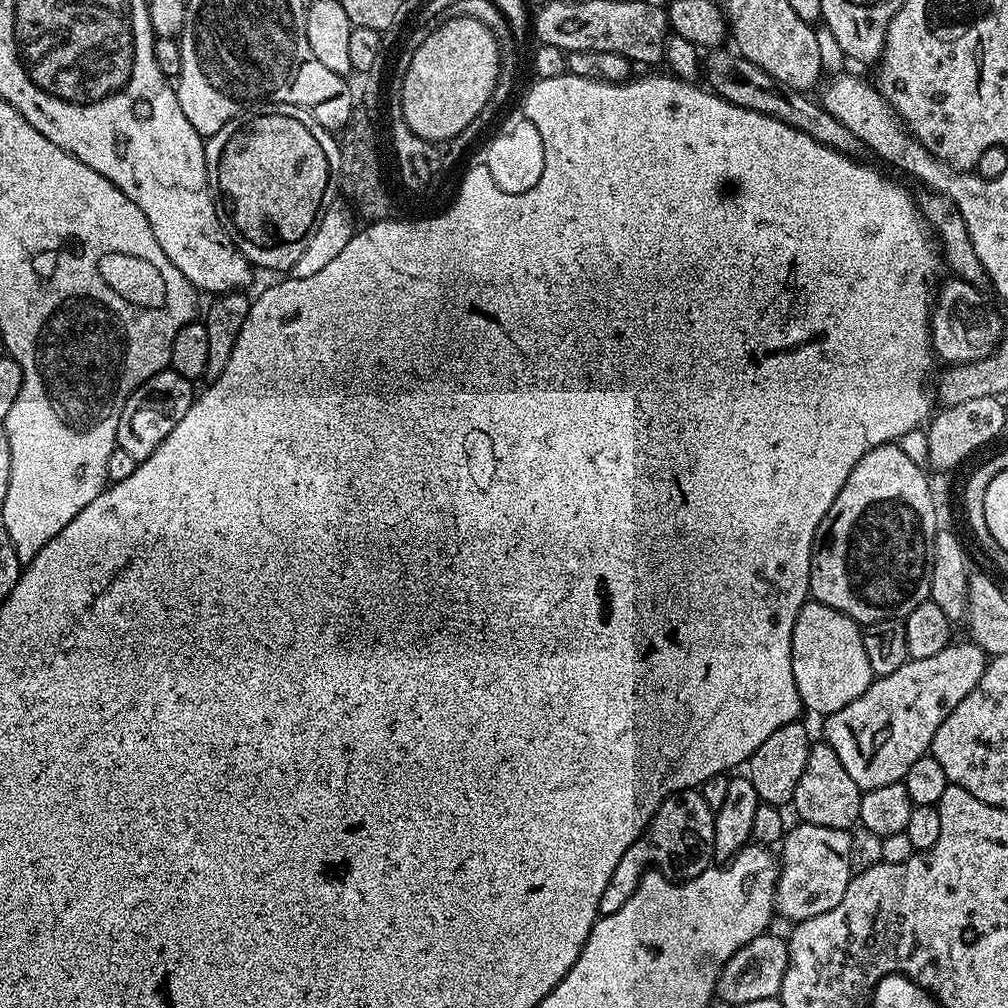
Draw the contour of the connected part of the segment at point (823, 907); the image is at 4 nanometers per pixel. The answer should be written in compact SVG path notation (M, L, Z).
M797 823L797 828L789 827L779 845L778 868L780 877L774 880L774 908L791 922L799 922L806 918L814 918L818 914L826 914L826 910L834 910L838 902L842 902L842 894L846 894L846 886L854 875L852 868L852 832L842 828L818 826L817 824Z

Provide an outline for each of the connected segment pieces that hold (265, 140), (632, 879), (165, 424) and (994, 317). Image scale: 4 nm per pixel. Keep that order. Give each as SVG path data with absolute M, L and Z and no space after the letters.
M269 104L241 111L222 130L207 137L204 145L208 185L216 201L216 213L249 265L257 269L269 268L276 274L287 273L302 258L302 250L310 246L310 238L326 214L326 206L320 206L320 190L335 190L320 186L320 148L332 148L337 137L297 104Z
M700 791L674 792L667 796L648 823L648 831L632 843L630 850L622 854L618 866L614 866L614 874L610 874L606 890L602 890L600 916L614 914L614 910L621 908L626 903L626 898L634 894L645 872L651 868L665 874L684 872L684 880L693 880L713 863L713 846L714 810L702 798Z
M165 370L154 374L138 390L130 394L126 406L122 406L122 418L118 418L118 434L116 435L116 447L126 450L135 460L142 461L150 458L154 450L186 418L186 410L190 410L194 399L193 381L188 380L182 374Z
M948 278L944 285L939 285L934 296L934 303L930 308L928 317L928 338L932 342L932 351L937 357L940 356L945 361L945 365L969 364L975 360L981 360L992 355L1000 342L1000 334L1005 331L1006 324L1000 321L1000 316L984 301L981 289L974 284L967 284L965 280L959 278Z

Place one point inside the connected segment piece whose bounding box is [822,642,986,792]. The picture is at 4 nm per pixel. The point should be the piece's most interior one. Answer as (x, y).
(882, 733)

